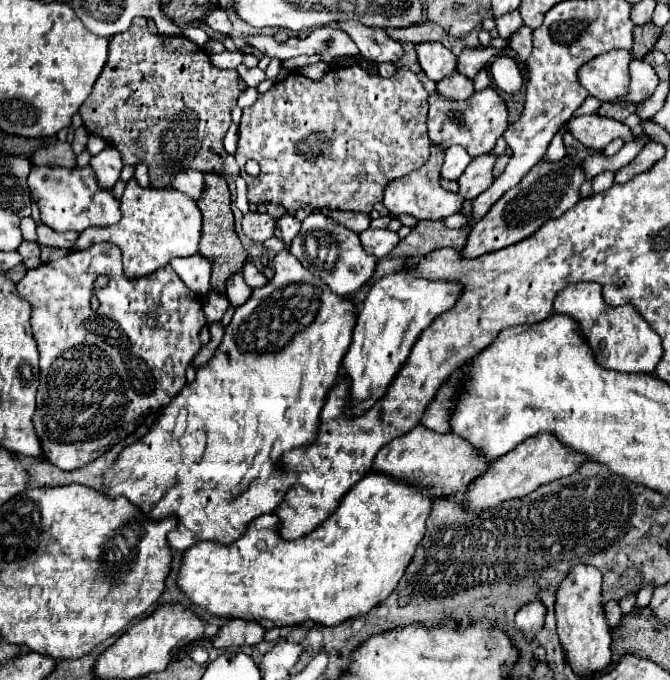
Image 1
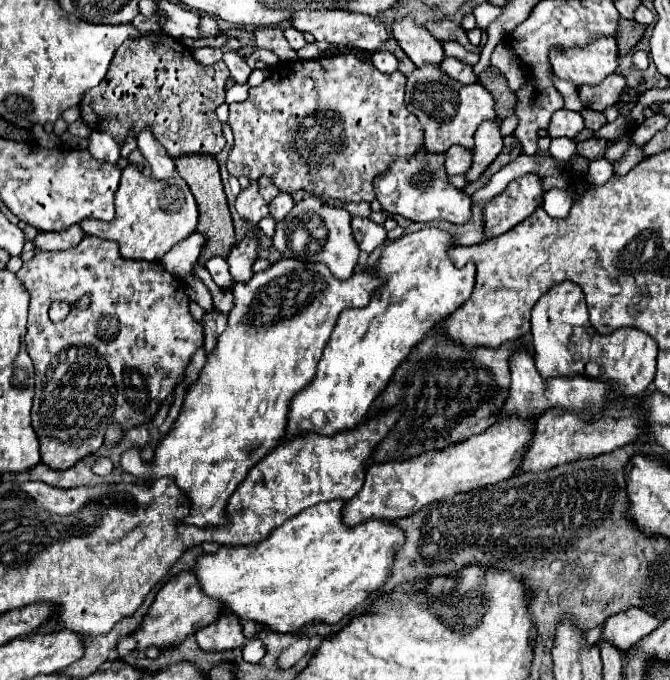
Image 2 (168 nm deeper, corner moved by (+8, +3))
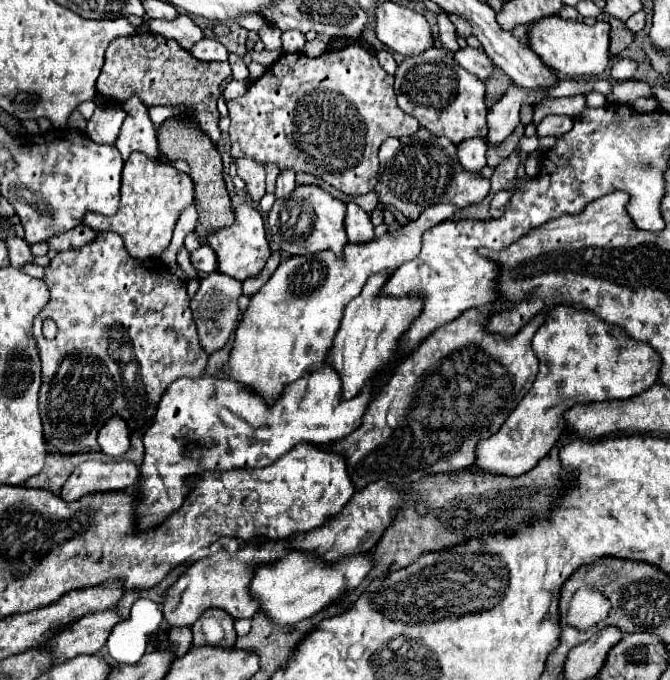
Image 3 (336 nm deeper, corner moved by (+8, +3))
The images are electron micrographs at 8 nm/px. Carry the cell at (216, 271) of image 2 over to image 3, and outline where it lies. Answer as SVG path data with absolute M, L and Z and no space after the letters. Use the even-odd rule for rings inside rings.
M202 244L200 248L196 248L194 252L190 252L190 260L192 260L192 266L200 272L200 274L210 274L210 272L216 272L216 256L214 252Z

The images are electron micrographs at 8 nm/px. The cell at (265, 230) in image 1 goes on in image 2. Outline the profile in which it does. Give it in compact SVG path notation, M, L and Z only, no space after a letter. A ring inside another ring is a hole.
M252 182L250 188L246 188L238 194L234 208L240 214L240 218L244 222L252 224L252 226L258 226L258 222L268 216L268 204L258 194L258 184L256 182Z

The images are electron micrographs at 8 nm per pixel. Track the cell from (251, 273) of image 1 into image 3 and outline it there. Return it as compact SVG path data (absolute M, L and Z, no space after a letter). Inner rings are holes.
M238 204L238 206L234 206L234 214L236 214L236 222L230 228L222 228L222 230L212 232L206 238L206 244L216 252L218 272L232 276L236 280L246 280L246 278L254 278L260 274L266 260L270 258L270 246L266 240L262 214L254 206Z

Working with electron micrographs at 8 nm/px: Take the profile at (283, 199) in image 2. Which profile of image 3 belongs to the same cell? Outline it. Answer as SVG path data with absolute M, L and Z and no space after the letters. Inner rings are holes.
M284 170L280 172L278 180L276 180L276 198L284 198L292 192L292 188L296 186L296 180L294 180L294 172L292 170Z

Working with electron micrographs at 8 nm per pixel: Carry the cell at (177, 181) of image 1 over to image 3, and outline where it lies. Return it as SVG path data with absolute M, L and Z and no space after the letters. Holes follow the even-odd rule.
M130 96L128 100L120 102L126 118L116 138L116 148L120 150L122 158L126 160L130 152L144 152L150 158L156 158L158 144L156 144L156 128L148 116L148 108L140 102L138 96Z

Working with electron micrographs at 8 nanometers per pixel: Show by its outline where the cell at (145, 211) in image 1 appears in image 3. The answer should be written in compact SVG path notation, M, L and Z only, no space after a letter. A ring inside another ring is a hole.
M132 152L124 162L122 170L122 198L120 208L114 216L104 216L96 212L88 212L84 216L84 224L98 232L118 232L124 238L126 250L132 258L144 260L152 256L160 256L164 248L170 244L172 230L176 224L176 216L194 202L194 188L188 174L178 172L164 158L148 158L142 152Z

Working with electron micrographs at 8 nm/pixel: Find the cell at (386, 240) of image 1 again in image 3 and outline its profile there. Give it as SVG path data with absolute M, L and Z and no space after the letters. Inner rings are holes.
M348 202L344 228L348 234L348 242L352 244L360 244L366 242L368 238L374 238L374 226L370 222L370 216L354 202Z

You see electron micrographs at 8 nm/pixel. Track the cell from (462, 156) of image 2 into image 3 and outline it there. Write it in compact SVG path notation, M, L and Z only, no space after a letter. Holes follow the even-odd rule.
M472 138L472 140L460 142L458 158L460 158L460 164L468 170L482 170L486 166L486 140Z

